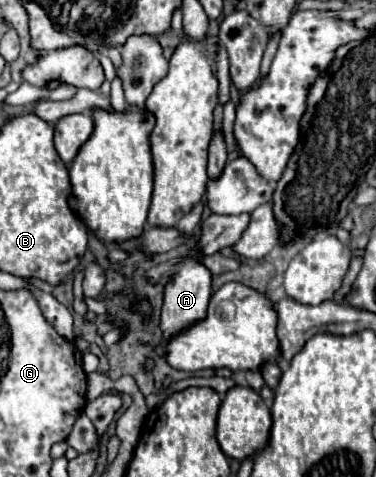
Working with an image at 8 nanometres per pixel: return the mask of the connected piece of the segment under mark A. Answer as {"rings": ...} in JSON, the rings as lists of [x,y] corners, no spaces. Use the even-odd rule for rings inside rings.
{"rings":[[[183,261],[179,263],[179,273],[165,287],[165,301],[163,301],[163,311],[161,311],[161,339],[167,341],[171,333],[179,333],[179,329],[187,329],[187,325],[195,325],[195,321],[203,321],[207,317],[207,305],[211,299],[211,273],[203,267],[203,263],[191,263]]]}

